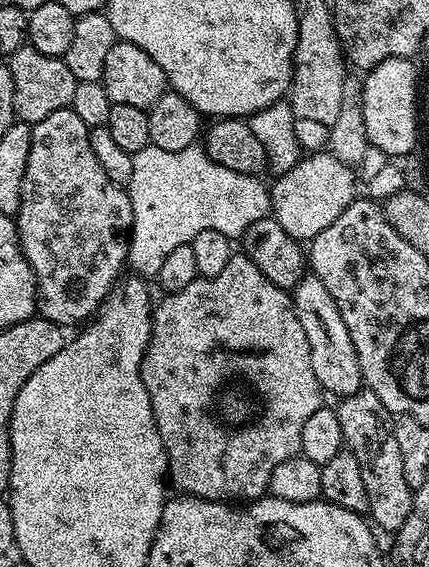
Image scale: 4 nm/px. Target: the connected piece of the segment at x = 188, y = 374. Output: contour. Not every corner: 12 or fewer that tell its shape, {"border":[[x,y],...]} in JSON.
{"border":[[252,255],[160,297],[141,378],[178,493],[252,502],[323,406]]}

